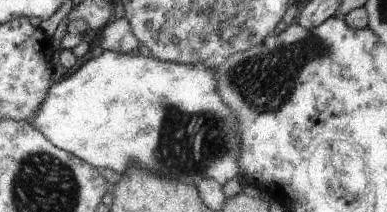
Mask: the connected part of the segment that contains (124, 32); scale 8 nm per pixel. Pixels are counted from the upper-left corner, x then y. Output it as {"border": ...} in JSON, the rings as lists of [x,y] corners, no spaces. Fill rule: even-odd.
{"border":[[[125,17],[112,19],[101,27],[101,32],[92,40],[92,51],[113,51],[116,53],[131,53],[141,48],[137,37],[132,33],[128,20]]]}

